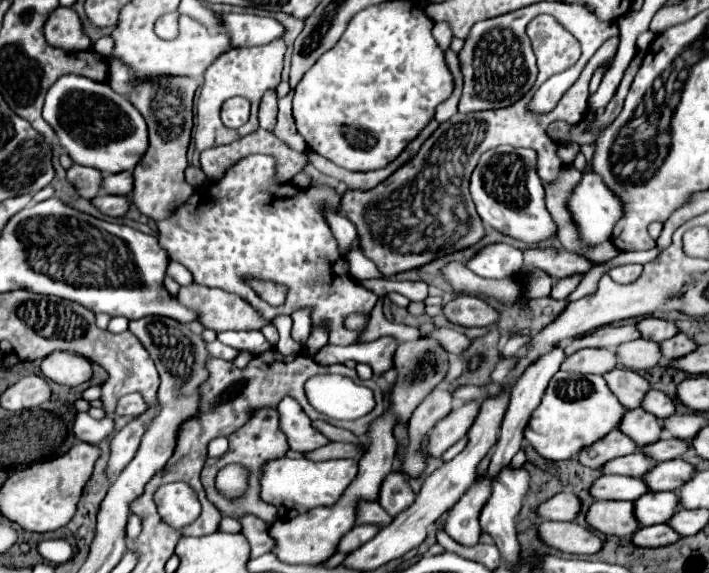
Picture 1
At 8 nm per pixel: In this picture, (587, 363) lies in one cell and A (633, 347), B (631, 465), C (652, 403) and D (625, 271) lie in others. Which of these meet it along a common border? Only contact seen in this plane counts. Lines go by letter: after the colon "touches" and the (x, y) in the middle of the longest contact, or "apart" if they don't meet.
A: touches (616, 357)
B: apart
C: apart
D: apart

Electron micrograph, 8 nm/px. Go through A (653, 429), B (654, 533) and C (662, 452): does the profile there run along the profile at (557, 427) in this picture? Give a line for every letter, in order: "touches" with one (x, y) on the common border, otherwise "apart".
A: touches (622, 418)
B: apart
C: apart

